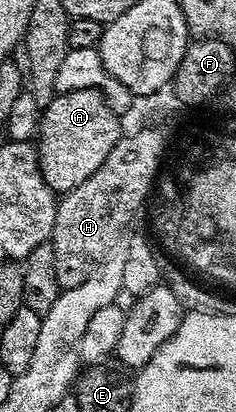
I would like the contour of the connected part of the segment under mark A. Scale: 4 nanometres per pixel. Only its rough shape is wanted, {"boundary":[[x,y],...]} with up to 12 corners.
{"boundary":[[101,91],[55,93],[35,149],[65,194],[94,174],[122,135]]}

